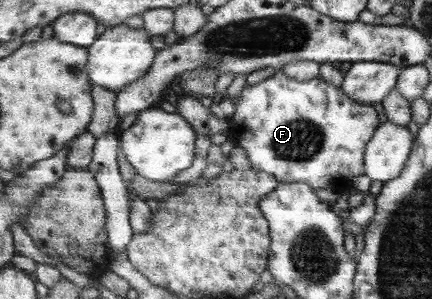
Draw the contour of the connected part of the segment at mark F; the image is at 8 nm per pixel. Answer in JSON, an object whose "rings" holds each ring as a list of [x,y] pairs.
{"rings":[[[283,69],[277,70],[271,77],[262,82],[251,86],[246,85],[234,101],[234,109],[235,112],[230,118],[231,124],[233,124],[233,130],[235,130],[232,135],[237,140],[237,146],[242,147],[246,152],[252,169],[271,173],[280,183],[307,183],[314,189],[332,188],[342,194],[349,192],[349,190],[353,188],[353,180],[355,180],[357,176],[363,176],[363,174],[366,174],[366,151],[371,139],[374,138],[379,126],[381,126],[381,118],[379,118],[378,110],[375,109],[373,105],[363,104],[358,101],[351,100],[351,98],[347,96],[341,87],[338,86],[338,88],[336,88],[336,86],[327,84],[327,82],[321,78],[309,81],[294,80]]]}

